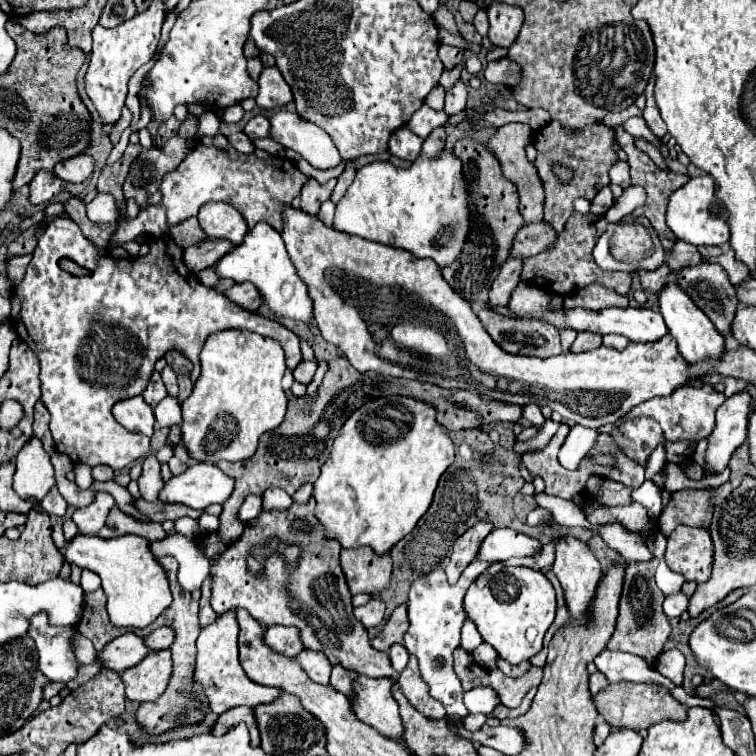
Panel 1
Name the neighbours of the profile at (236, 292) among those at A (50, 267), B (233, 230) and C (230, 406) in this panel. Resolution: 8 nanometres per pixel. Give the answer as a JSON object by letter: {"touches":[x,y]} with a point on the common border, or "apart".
{"A":{"touches":[236,304]},"B":"apart","C":"apart"}

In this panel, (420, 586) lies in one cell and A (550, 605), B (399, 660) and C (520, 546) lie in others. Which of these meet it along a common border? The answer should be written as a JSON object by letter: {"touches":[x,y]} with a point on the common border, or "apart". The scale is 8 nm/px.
{"A":{"touches":[468,588]},"B":{"touches":[406,648]},"C":{"touches":[483,560]}}

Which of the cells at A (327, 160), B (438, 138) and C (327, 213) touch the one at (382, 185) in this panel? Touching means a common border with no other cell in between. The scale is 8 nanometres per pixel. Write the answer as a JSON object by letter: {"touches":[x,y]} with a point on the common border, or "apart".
{"A":"apart","B":{"touches":[431,157]},"C":{"touches":[334,215]}}

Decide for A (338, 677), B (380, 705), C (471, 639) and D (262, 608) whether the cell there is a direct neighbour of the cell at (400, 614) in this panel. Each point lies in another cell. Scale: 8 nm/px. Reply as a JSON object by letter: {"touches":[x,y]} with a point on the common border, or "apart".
{"A":"apart","B":"apart","C":"apart","D":{"touches":[376,649]}}

